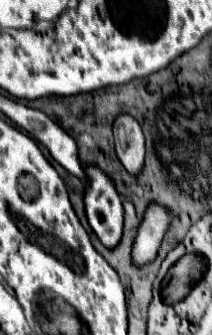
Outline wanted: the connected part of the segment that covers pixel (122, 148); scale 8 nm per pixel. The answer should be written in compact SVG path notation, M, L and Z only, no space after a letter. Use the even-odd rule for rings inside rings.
M118 114L114 120L116 154L130 174L138 174L144 164L144 134L130 114Z

